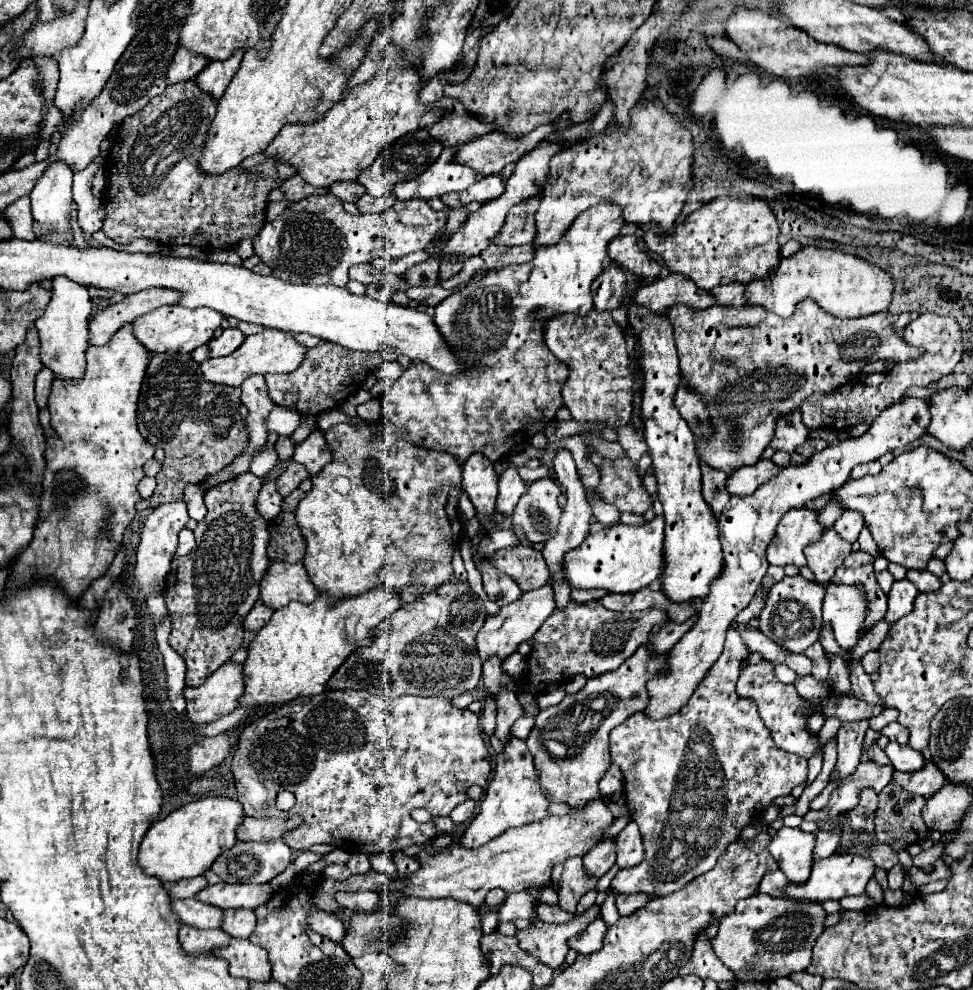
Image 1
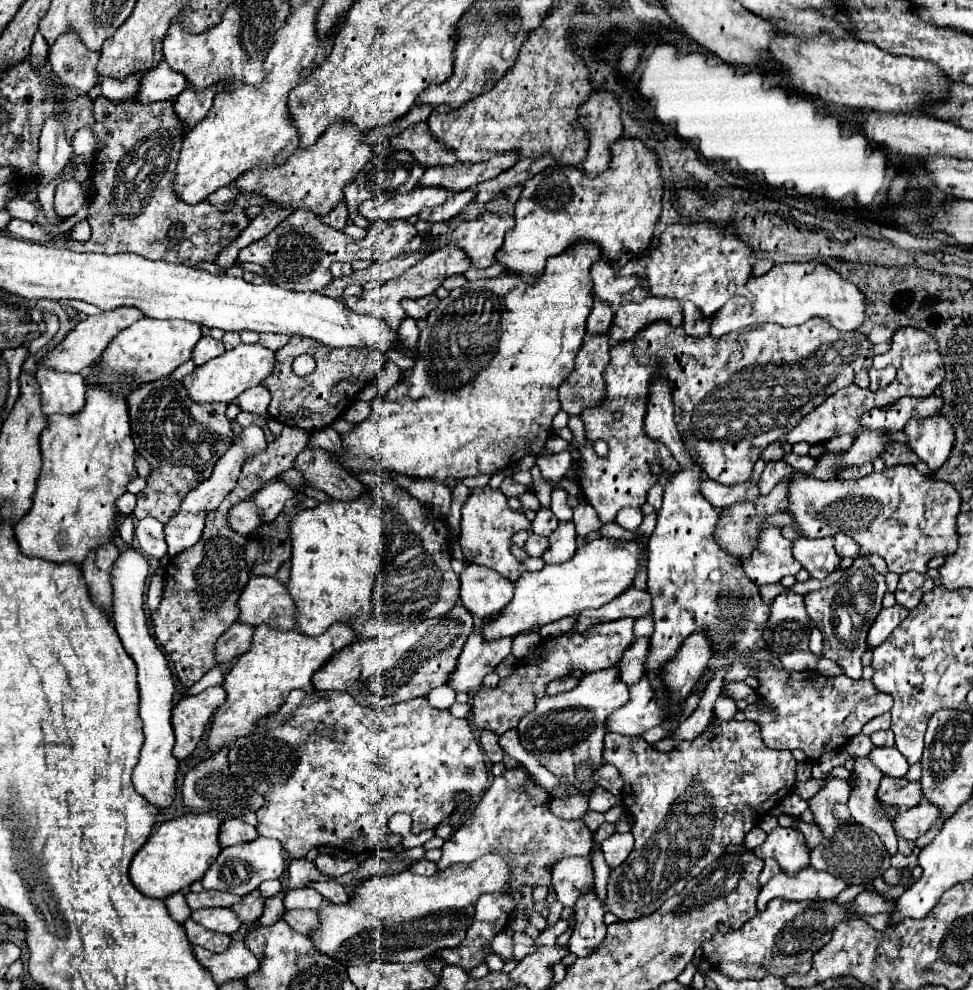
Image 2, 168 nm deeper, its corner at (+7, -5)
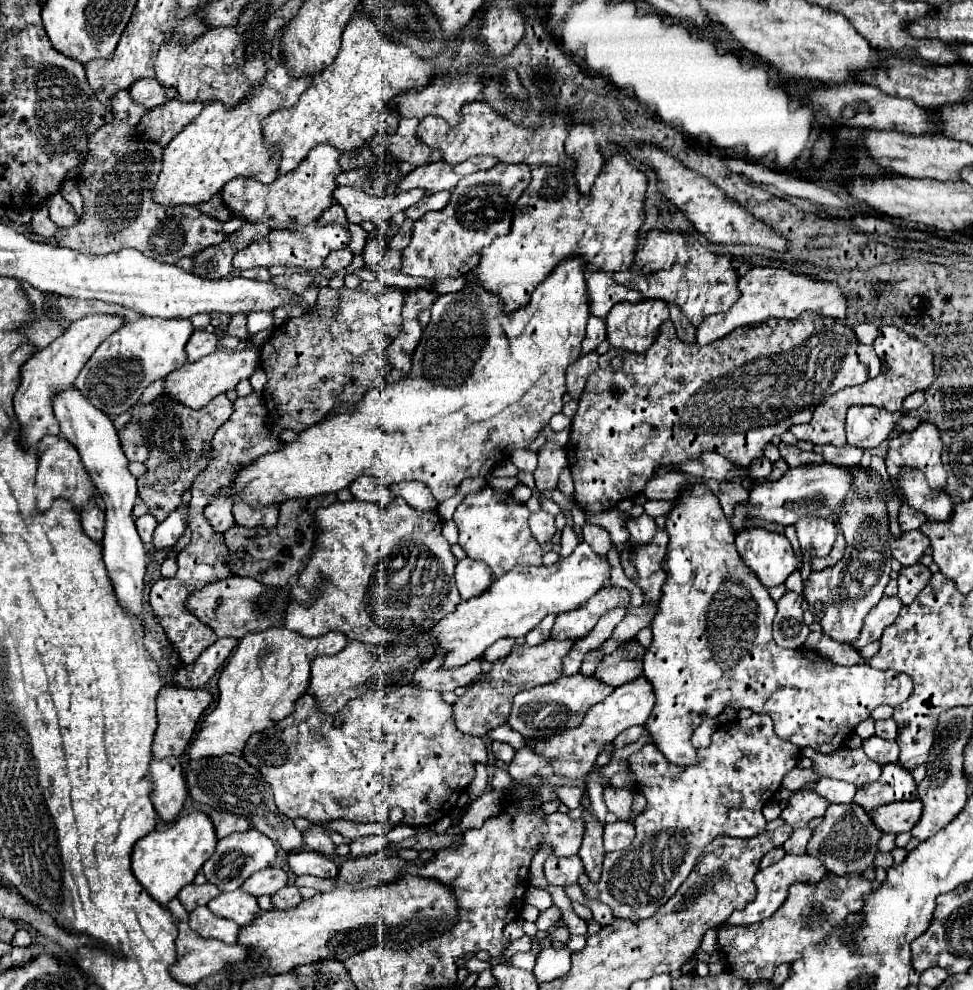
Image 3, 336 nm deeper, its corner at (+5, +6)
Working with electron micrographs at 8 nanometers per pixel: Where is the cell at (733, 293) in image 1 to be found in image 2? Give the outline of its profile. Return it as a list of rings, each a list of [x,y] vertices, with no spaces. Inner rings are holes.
[[[682,303],[682,313],[684,313],[684,321],[682,321],[682,329],[686,335],[690,335],[692,339],[700,339],[704,335],[708,335],[708,325],[710,319],[702,319],[696,313],[696,307],[690,303]]]

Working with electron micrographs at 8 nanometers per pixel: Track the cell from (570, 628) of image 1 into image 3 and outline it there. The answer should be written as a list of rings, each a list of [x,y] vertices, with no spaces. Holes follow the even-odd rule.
[[[550,638],[538,646],[528,646],[528,644],[518,646],[516,644],[506,658],[496,660],[492,670],[482,674],[476,682],[472,682],[466,688],[466,694],[456,700],[454,716],[456,716],[458,728],[466,734],[484,736],[492,728],[506,724],[510,710],[512,710],[514,694],[518,694],[522,690],[530,690],[538,684],[548,684],[548,682],[558,680],[562,674],[562,660],[572,650],[574,642],[576,640],[570,640],[570,638],[568,640]]]

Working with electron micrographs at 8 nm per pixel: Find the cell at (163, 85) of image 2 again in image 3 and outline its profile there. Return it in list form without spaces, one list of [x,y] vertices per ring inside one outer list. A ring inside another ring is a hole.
[[[140,78],[130,86],[130,94],[136,102],[142,102],[148,108],[160,106],[176,96],[174,86],[164,86],[156,78]]]

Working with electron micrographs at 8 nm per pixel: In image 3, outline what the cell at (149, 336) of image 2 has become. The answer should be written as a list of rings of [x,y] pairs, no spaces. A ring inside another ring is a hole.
[[[142,316],[134,322],[126,322],[118,332],[106,338],[98,350],[86,362],[84,370],[76,378],[76,386],[108,416],[118,416],[128,412],[134,402],[142,396],[144,388],[154,380],[168,376],[186,362],[186,342],[192,336],[194,326],[188,318],[158,318]],[[112,366],[112,370],[110,370]]]

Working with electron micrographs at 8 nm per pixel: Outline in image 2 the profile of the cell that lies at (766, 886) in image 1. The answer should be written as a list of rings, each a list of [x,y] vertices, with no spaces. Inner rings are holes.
[[[766,859],[764,863],[766,863],[766,865],[764,865],[762,873],[760,873],[760,885],[764,885],[770,877],[774,877],[774,875],[780,871],[780,865],[778,865],[778,863],[774,863],[772,859]]]

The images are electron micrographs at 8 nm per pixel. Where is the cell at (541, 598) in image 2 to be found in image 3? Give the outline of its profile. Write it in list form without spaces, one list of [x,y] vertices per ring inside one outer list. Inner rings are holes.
[[[580,542],[570,556],[560,558],[556,564],[514,566],[482,596],[460,602],[452,614],[442,618],[430,632],[430,644],[434,644],[438,650],[448,652],[448,658],[444,662],[446,668],[462,666],[476,656],[482,656],[484,650],[500,638],[526,636],[526,632],[538,626],[544,616],[558,616],[562,612],[572,612],[584,606],[600,588],[610,582],[610,570],[612,566],[608,562],[608,556],[596,554],[586,542]]]

